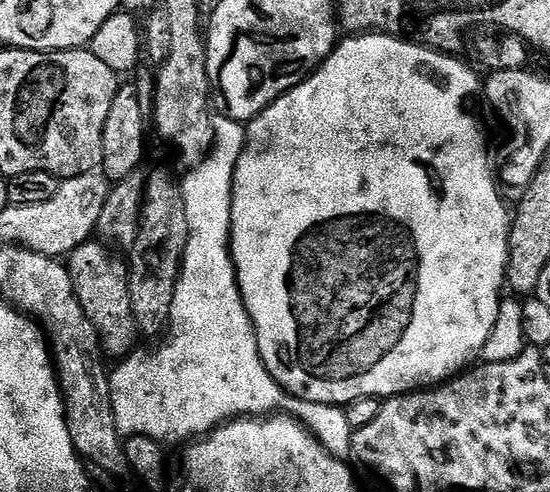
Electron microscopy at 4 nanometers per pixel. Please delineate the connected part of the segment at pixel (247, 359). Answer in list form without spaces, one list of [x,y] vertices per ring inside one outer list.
[[[216,115],[207,157],[181,180],[185,214],[189,218],[189,238],[183,255],[183,269],[179,271],[177,290],[173,294],[171,323],[162,337],[163,345],[152,356],[132,354],[126,357],[120,363],[123,365],[109,376],[115,427],[124,437],[153,438],[164,446],[179,444],[182,440],[191,442],[236,417],[263,418],[286,409],[283,407],[289,403],[287,393],[270,376],[259,357],[255,327],[243,304],[235,264],[231,260],[231,183],[246,141],[247,129],[240,121]]]

